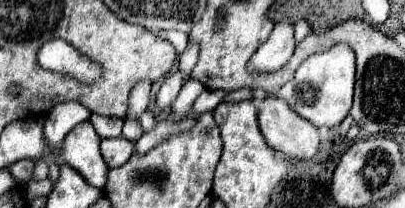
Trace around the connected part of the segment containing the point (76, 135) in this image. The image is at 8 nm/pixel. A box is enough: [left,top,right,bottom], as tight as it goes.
[52,121,108,189]

